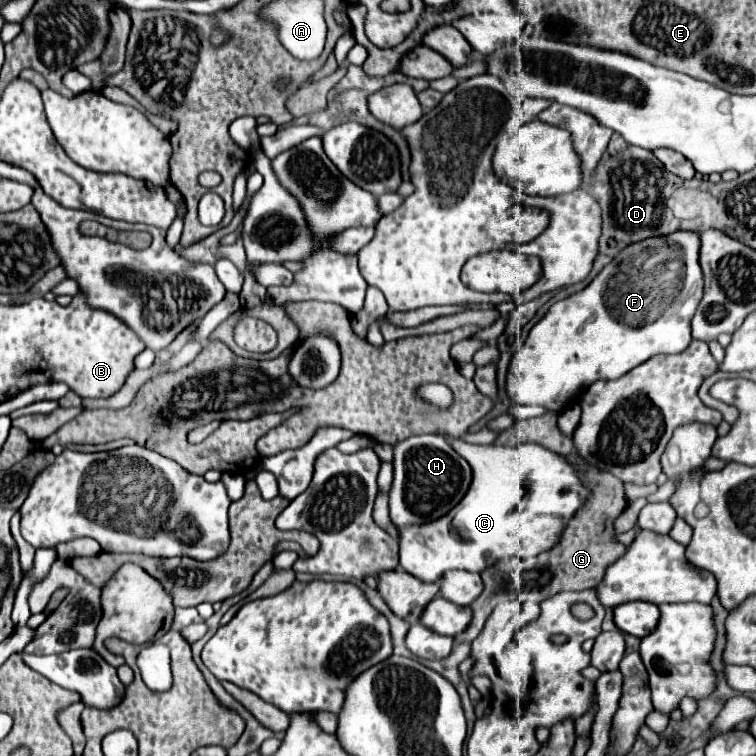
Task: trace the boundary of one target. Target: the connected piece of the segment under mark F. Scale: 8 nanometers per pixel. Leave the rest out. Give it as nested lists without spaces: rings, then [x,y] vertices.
[[[673,231],[669,235],[631,243],[621,249],[585,289],[551,305],[545,317],[529,331],[525,345],[513,357],[507,379],[511,401],[517,405],[541,405],[559,413],[571,407],[579,393],[599,379],[619,379],[655,355],[683,353],[693,341],[691,319],[703,299],[699,249],[701,241],[697,231]]]

